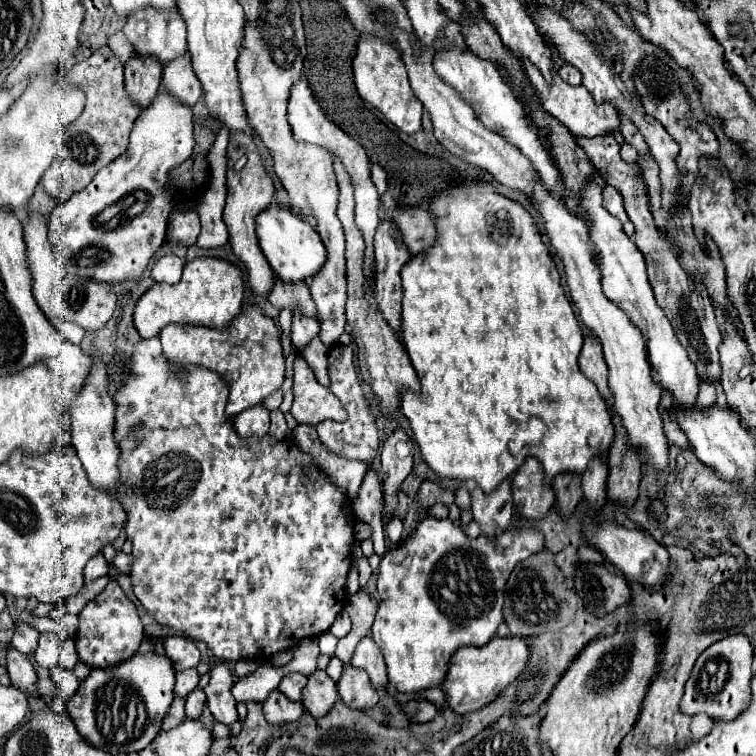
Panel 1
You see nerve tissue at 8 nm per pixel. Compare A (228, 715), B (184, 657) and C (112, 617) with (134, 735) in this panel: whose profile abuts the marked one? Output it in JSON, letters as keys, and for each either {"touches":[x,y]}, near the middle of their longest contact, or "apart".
{"A":"apart","B":{"touches":[172,662]},"C":{"touches":[114,664]}}

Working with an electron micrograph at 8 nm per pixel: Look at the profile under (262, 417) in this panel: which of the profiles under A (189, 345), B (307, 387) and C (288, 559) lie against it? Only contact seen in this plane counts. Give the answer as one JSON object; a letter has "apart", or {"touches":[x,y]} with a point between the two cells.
{"A":{"touches":[247,408]},"B":"apart","C":{"touches":[244,437]}}

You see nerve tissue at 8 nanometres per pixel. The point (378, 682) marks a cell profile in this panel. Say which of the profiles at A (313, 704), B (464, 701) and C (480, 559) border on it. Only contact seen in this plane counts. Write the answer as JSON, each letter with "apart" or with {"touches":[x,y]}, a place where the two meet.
{"A":"apart","B":"apart","C":{"touches":[383,659]}}

